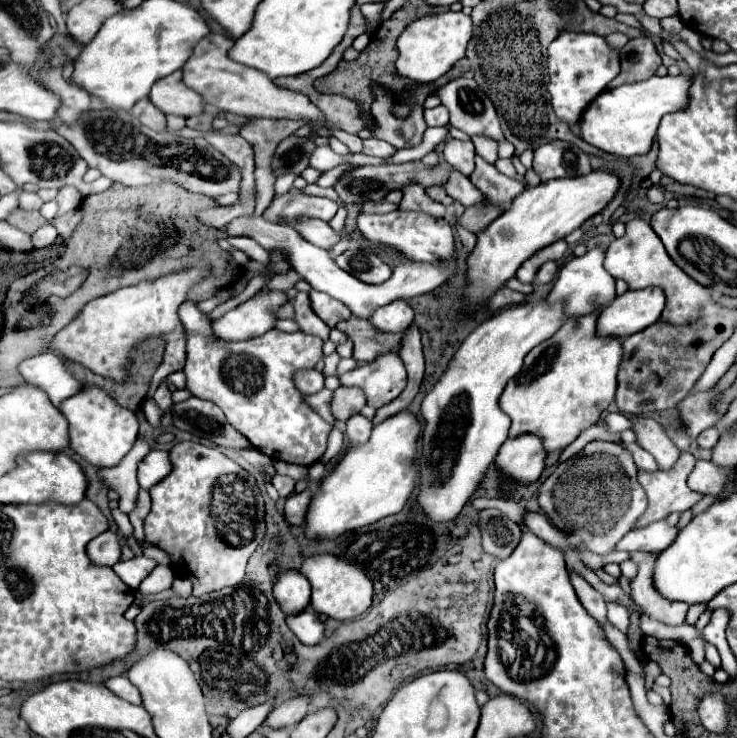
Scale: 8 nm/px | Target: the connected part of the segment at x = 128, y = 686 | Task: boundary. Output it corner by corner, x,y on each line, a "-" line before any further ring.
111,677
103,683
105,687
109,687
117,697
133,703
133,705
141,705
141,693
137,691
137,687
127,679
127,677

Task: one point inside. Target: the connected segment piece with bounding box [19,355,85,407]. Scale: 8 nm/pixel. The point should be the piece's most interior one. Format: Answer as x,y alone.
50,374

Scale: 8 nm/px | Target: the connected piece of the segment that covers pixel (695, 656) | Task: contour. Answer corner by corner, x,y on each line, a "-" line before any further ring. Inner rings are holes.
693,639
689,645
687,645
689,653
691,653
691,659
701,665
705,661
705,641
703,639

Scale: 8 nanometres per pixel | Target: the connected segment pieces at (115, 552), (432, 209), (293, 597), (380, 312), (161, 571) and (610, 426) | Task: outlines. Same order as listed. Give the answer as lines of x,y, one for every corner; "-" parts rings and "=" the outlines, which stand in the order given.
105,531
99,537
95,537
89,543
87,551
89,551
91,561
97,563
97,565
109,565
109,567
113,567
119,561
119,557
121,557
119,541
117,541
117,535
113,531
=
417,183
403,189
403,201
399,203
399,209
401,211
421,211
421,213
427,213
435,219
443,219
447,213
445,205
429,199
425,189
421,189
421,185
417,185
=
281,569
273,581
273,593
285,613
299,613
309,605
311,585
297,569
=
397,299
385,307
379,307
373,315
371,315
371,323
381,329
381,331
389,331
389,333
399,333
405,331
409,325
413,325
413,317
415,311
409,305
409,301
405,299
=
157,565
142,581
139,590
141,593
157,593
157,591
167,589
173,583
173,579
175,579
175,575
173,575
171,567
=
610,413
605,419
605,426
609,431
622,432
632,428
632,423
628,417
621,413

